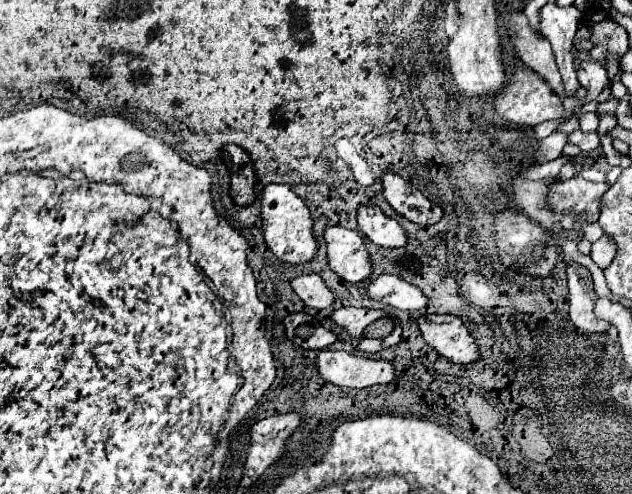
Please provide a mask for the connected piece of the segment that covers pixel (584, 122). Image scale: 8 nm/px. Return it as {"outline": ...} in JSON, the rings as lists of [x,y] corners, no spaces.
{"outline":[[[575,108],[571,114],[567,114],[567,119],[577,116],[579,120],[579,126],[583,132],[595,132],[597,126],[599,126],[599,120],[597,120],[597,114],[591,114],[591,112],[581,112],[581,108]]]}

